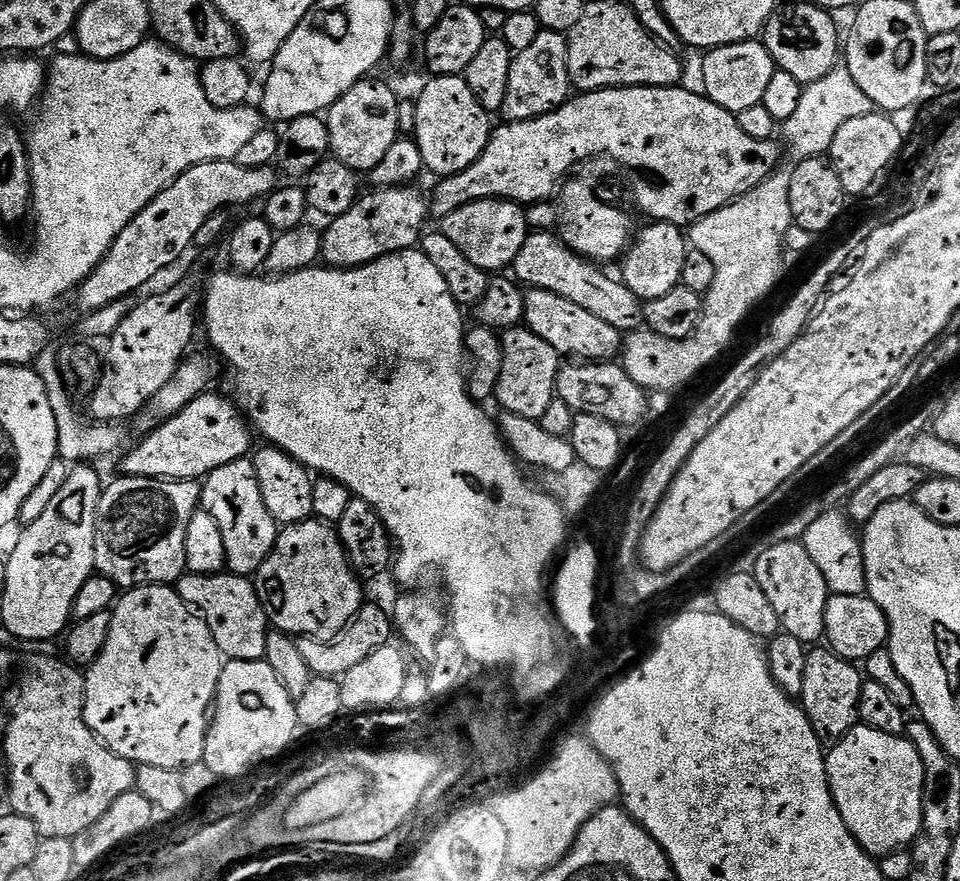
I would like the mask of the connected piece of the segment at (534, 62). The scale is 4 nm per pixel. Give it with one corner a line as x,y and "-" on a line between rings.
542,30
534,43
521,52
515,53
510,66
510,86
506,86
506,102
502,109
502,116
505,121
509,120
533,120
542,114
552,112
560,108
565,100
569,99
572,79
568,69
568,37
563,32
549,32

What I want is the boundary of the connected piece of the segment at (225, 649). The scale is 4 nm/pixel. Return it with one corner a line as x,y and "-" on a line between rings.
225,570
217,576
185,574
174,585
188,607
204,617
214,642
218,642
221,656
228,660
265,659
267,636
270,631
268,615
256,593
256,585
249,577
233,576

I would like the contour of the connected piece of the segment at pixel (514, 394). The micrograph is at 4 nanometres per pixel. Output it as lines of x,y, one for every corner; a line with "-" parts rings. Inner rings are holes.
527,326
507,329
502,336
502,374
496,383
495,403
500,403
499,407
510,414
522,414
522,418
540,420
550,402
557,399
556,378
561,367
562,357
554,350
554,346
550,346
550,342
542,342
542,338
538,338
538,334
531,332

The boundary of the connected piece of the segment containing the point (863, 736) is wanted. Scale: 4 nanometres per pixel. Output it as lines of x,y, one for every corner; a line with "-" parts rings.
863,726
851,728
827,749
826,774
846,830
869,856
889,856
916,843
924,817
924,767
907,738

